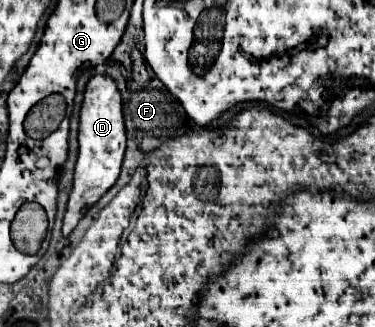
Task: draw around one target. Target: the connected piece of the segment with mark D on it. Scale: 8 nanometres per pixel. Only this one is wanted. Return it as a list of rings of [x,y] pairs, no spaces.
[[[94,75],[84,93],[84,103],[80,111],[80,133],[78,133],[80,153],[74,171],[74,187],[68,199],[68,209],[64,215],[62,233],[68,235],[76,223],[84,217],[86,209],[92,207],[118,179],[120,165],[126,149],[126,131],[124,131],[124,117],[122,117],[122,95],[108,75]]]

